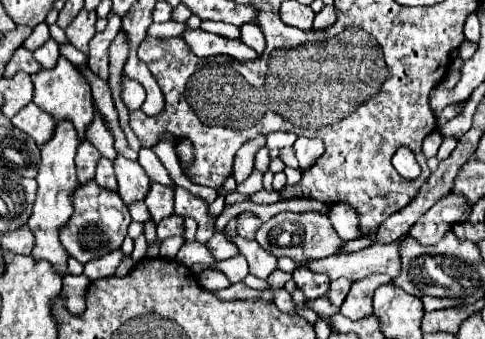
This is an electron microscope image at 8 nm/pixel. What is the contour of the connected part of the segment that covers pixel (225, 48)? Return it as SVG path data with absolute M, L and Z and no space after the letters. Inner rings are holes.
M188 29L182 37L184 37L186 45L192 49L192 53L196 53L198 57L228 55L228 57L234 57L238 61L246 61L246 59L256 59L258 57L240 39L220 37L220 35L214 35L214 33L206 33L202 29Z

